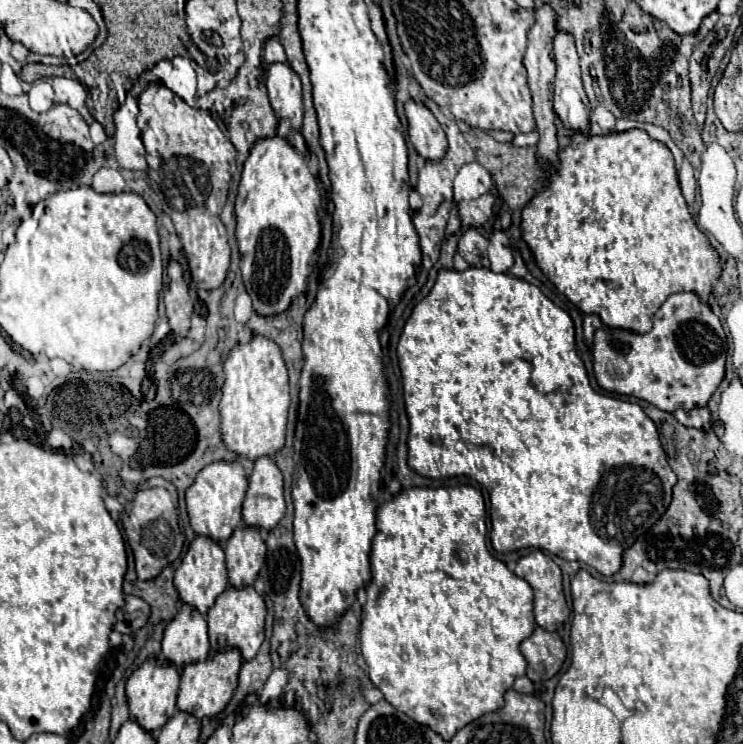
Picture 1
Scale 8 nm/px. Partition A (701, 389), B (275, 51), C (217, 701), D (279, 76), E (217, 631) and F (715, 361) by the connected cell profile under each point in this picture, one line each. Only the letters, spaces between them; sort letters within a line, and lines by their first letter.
A F
B
C
D
E

